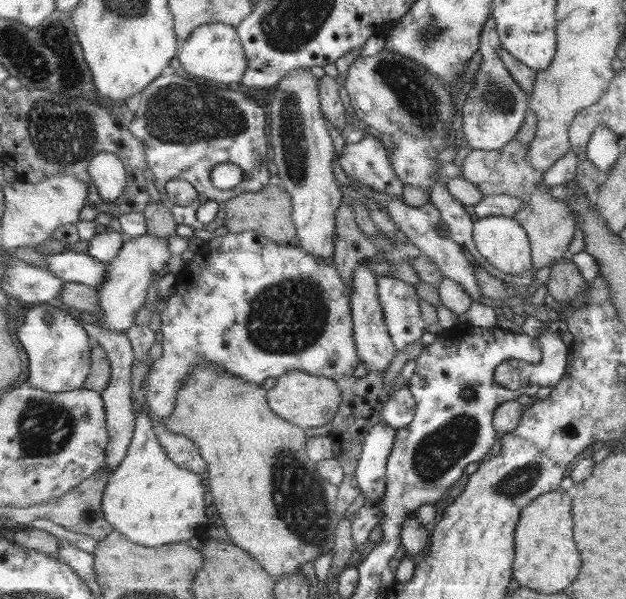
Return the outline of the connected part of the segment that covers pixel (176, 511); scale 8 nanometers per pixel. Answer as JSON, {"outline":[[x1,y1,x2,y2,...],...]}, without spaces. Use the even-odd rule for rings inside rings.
{"outline":[[141,407,135,414,135,430,127,456,105,487,102,507,114,530,129,540,151,548,163,547,169,542,207,537,207,528,193,528,211,524,205,514,205,489,199,474,185,470,170,459,160,437,153,432,149,410]]}

